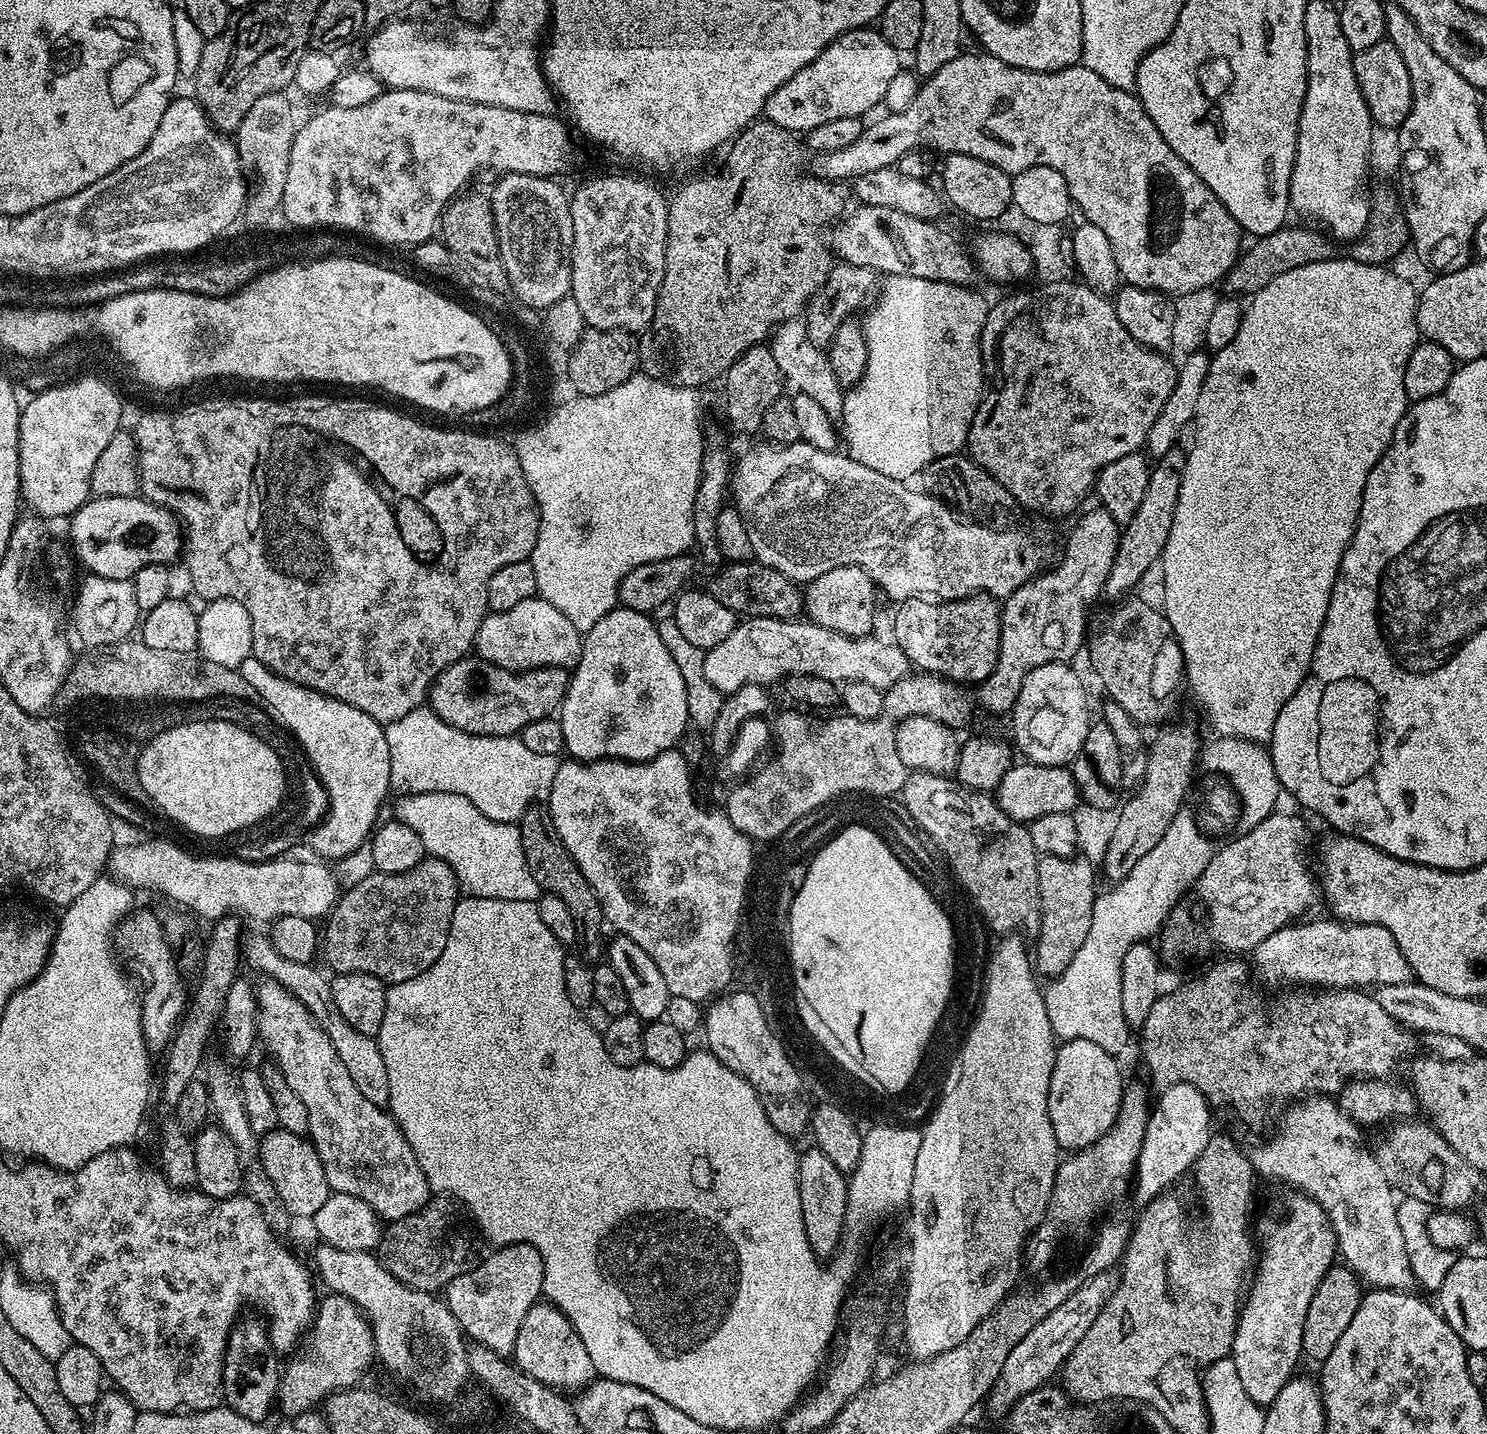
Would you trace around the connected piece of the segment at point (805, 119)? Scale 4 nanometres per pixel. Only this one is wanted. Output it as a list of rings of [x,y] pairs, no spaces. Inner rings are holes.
[[[875,27],[855,28],[842,34],[838,40],[814,62],[810,62],[790,82],[766,102],[763,115],[778,126],[797,134],[806,134],[818,126],[826,126],[834,118],[867,117],[867,112],[884,99],[894,74],[902,70],[901,53]]]

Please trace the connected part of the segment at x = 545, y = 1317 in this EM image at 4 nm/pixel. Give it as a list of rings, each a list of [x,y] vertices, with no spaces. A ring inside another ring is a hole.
[[[537,1302],[526,1310],[511,1359],[530,1378],[542,1382],[547,1388],[563,1390],[568,1394],[587,1388],[597,1379],[596,1367],[590,1362],[590,1354],[586,1354],[586,1342],[582,1342],[570,1318],[547,1302]]]

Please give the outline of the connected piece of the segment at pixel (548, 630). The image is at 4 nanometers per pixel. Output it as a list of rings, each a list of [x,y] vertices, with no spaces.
[[[533,598],[526,602],[518,602],[518,606],[514,606],[514,610],[489,611],[478,630],[474,648],[480,659],[497,664],[499,668],[506,668],[510,672],[531,672],[533,668],[549,666],[568,668],[575,665],[576,661],[580,659],[581,643],[582,633],[574,626],[570,626],[570,618],[566,618],[566,614],[554,610],[554,606],[550,606],[550,602]]]

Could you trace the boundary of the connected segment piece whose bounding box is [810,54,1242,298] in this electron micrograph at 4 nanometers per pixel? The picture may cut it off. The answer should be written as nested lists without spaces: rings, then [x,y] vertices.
[[[961,54],[950,62],[946,62],[946,66],[942,66],[942,70],[938,70],[933,76],[927,77],[921,83],[918,94],[914,94],[914,102],[910,102],[910,106],[906,106],[906,110],[888,112],[881,120],[876,120],[873,124],[869,123],[863,134],[852,145],[846,146],[843,150],[813,155],[810,160],[811,175],[829,182],[851,182],[867,172],[899,165],[902,154],[927,148],[937,148],[940,154],[957,152],[958,154],[977,156],[990,162],[990,166],[998,166],[998,170],[1009,174],[1024,172],[1027,168],[1038,170],[1042,166],[1052,166],[1066,178],[1073,205],[1077,209],[1080,207],[1080,212],[1084,215],[1081,217],[1087,223],[1099,226],[1106,233],[1106,238],[1110,238],[1110,247],[1114,249],[1114,258],[1118,261],[1120,278],[1124,284],[1133,284],[1139,288],[1153,288],[1155,292],[1164,293],[1165,297],[1177,298],[1176,296],[1188,296],[1191,292],[1198,291],[1199,288],[1208,288],[1211,284],[1217,283],[1216,285],[1219,285],[1227,277],[1242,255],[1242,243],[1240,244],[1242,229],[1238,226],[1238,222],[1234,222],[1230,210],[1226,210],[1226,206],[1222,206],[1222,202],[1218,202],[1214,190],[1210,190],[1210,186],[1206,186],[1206,182],[1202,182],[1202,178],[1198,178],[1198,174],[1194,174],[1194,170],[1190,170],[1190,166],[1186,166],[1186,162],[1182,162],[1182,158],[1178,158],[1178,154],[1174,154],[1174,150],[1170,150],[1166,138],[1162,138],[1162,134],[1158,134],[1158,126],[1154,126],[1150,114],[1146,114],[1146,110],[1141,106],[1139,96],[1127,88],[1110,86],[1110,82],[1106,82],[1106,78],[1098,78],[1098,74],[1094,74],[1094,70],[1084,67],[1083,63],[1075,64],[1073,68],[1063,68],[1057,72],[1031,72],[1025,68],[1010,66],[987,54],[979,55]]]

